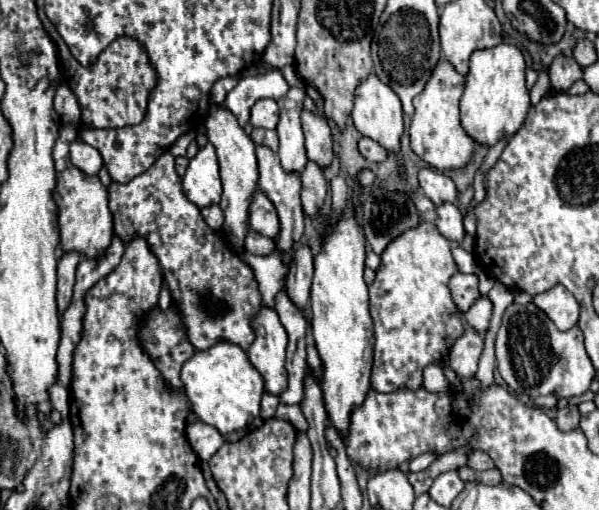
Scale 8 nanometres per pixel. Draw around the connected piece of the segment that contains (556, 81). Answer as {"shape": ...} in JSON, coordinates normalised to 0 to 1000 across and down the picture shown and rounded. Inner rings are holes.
{"shape":[[[930,108],[918,125],[915,137],[920,173],[927,178],[947,178],[960,159],[973,151],[973,135],[967,124],[943,108]]]}

